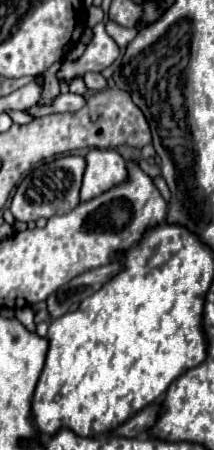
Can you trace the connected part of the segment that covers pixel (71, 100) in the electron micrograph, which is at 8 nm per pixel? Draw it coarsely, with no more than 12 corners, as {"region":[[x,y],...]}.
{"region":[[58,95],[52,105],[30,107],[34,117],[80,111],[86,105],[84,95]]}

